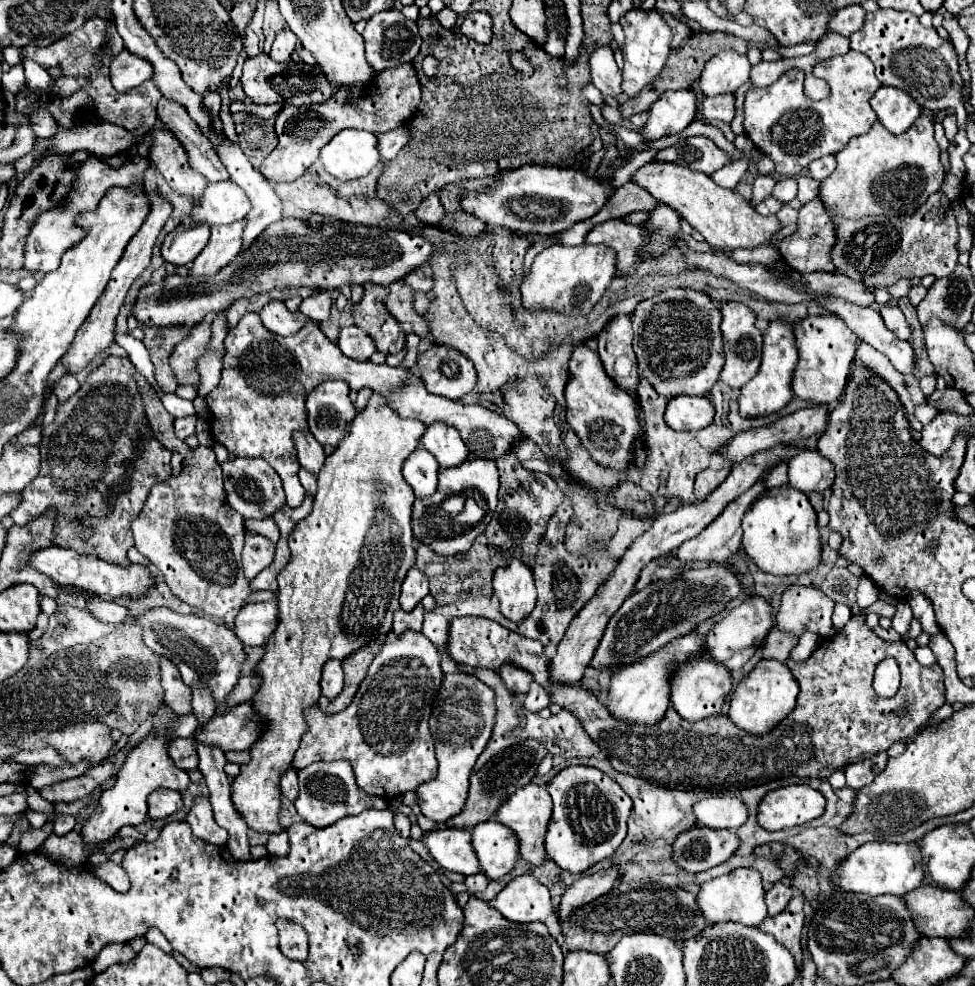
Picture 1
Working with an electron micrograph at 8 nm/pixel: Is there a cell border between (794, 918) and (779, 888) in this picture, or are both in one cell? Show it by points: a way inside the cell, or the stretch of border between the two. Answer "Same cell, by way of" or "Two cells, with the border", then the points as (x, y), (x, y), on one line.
Two cells, with the border (768, 916), (775, 917), (782, 914), (782, 911), (786, 910), (786, 905), (788, 905), (790, 899), (796, 895)

